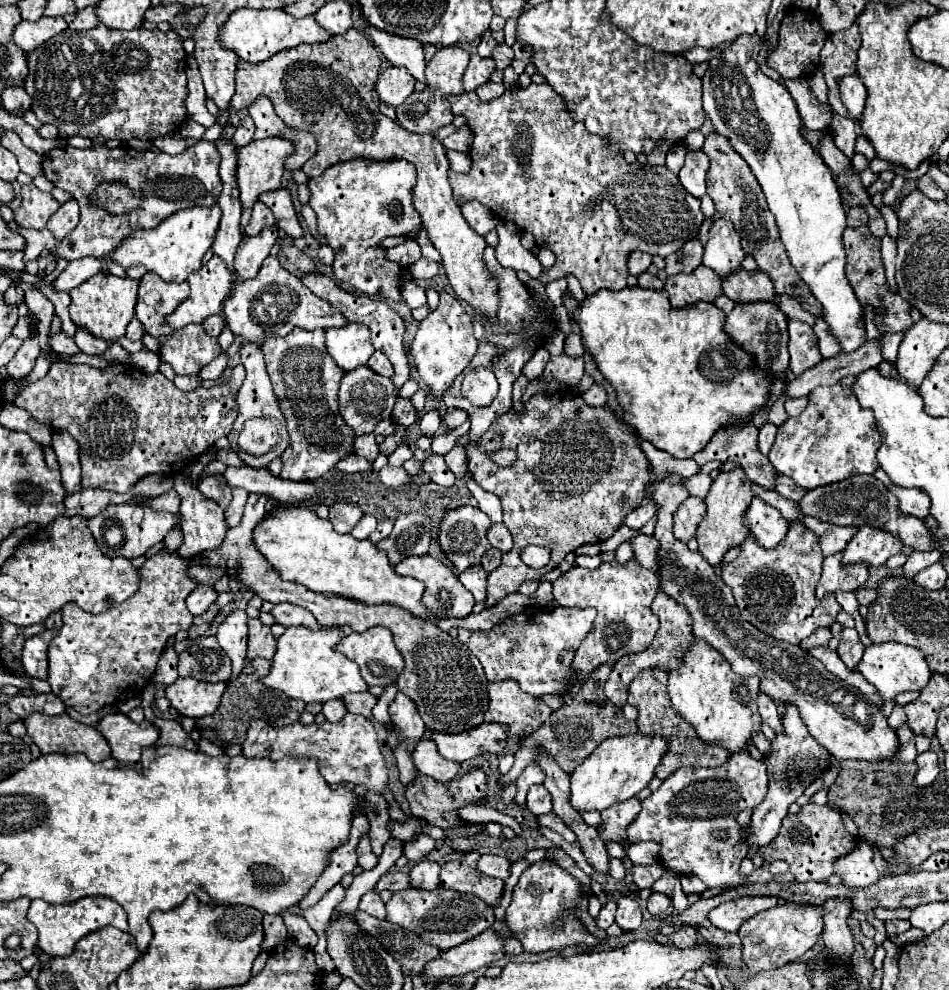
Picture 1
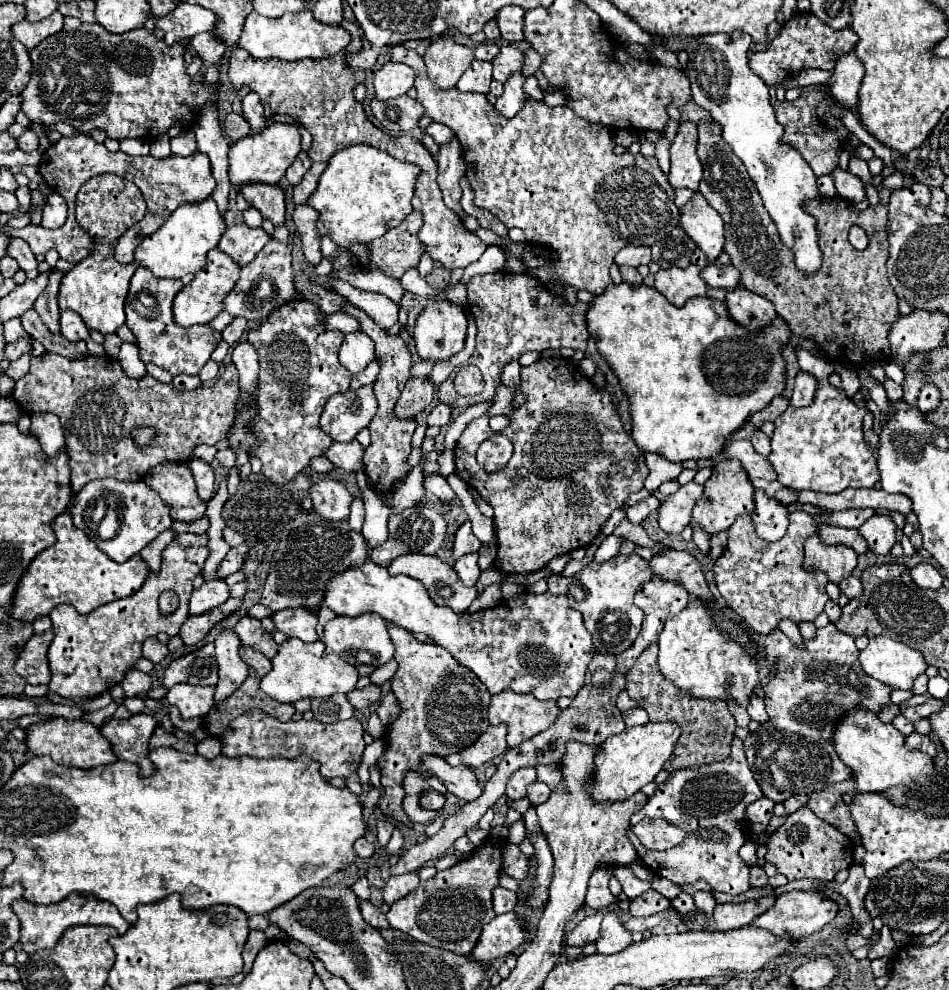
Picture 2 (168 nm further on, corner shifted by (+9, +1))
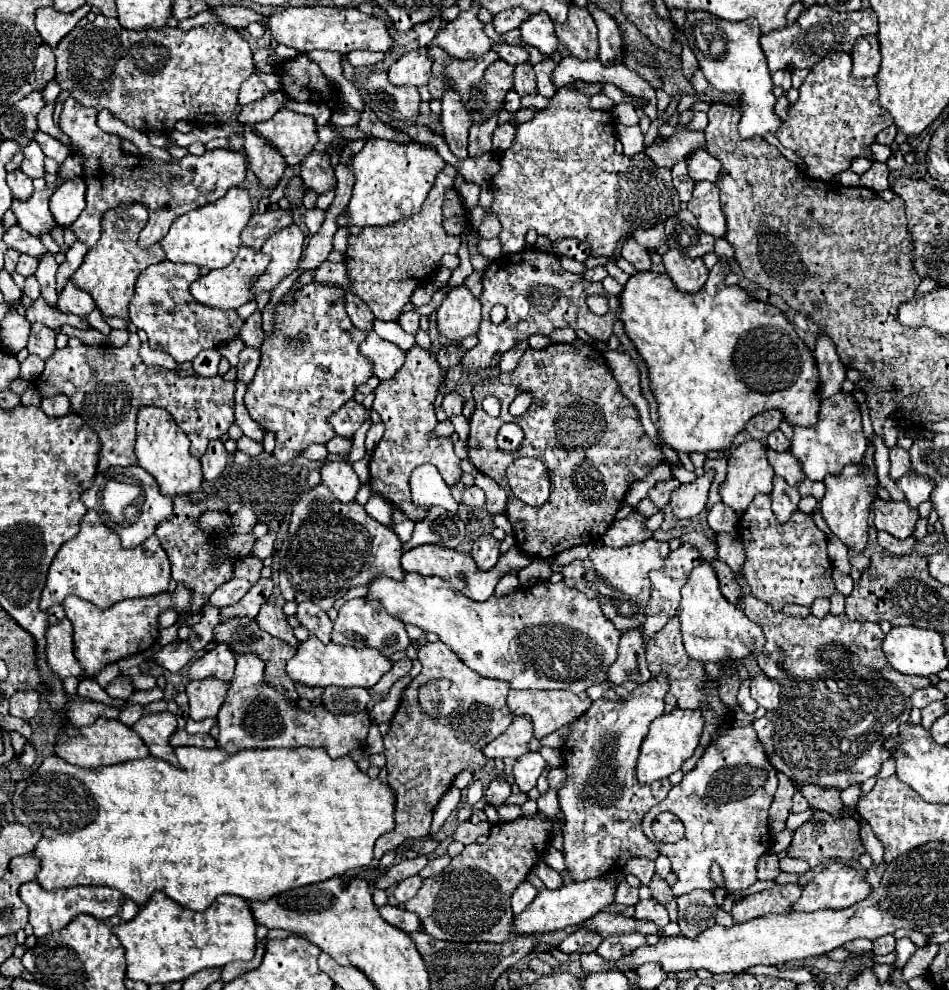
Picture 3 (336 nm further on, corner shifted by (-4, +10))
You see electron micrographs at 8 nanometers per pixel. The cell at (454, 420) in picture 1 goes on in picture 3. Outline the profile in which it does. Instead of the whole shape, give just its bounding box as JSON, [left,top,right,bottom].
[442,392,464,418]

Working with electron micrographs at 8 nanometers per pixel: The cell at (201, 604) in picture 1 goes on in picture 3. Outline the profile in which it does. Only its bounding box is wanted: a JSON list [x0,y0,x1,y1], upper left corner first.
[208,578,250,608]

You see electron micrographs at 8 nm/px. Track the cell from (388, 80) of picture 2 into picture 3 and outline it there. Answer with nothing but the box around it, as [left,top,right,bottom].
[388,48,432,86]

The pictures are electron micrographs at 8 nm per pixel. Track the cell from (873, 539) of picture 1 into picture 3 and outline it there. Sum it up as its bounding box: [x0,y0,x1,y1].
[872,498,918,538]

